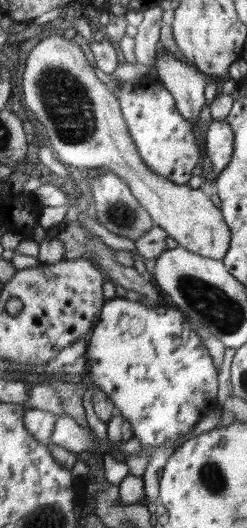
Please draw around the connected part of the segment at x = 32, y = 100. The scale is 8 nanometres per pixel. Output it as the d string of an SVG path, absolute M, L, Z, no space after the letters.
M59 35L41 40L28 56L22 80L26 105L46 128L55 158L79 170L102 168L118 176L130 187L153 224L164 229L178 246L203 257L224 260L231 232L220 208L200 188L176 185L147 168L128 134L118 100L95 76L82 50L72 40Z

